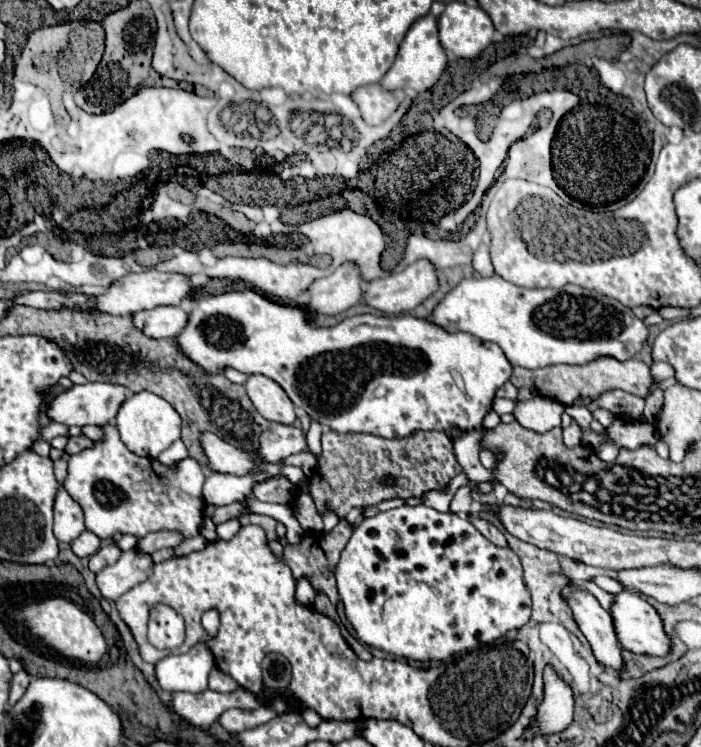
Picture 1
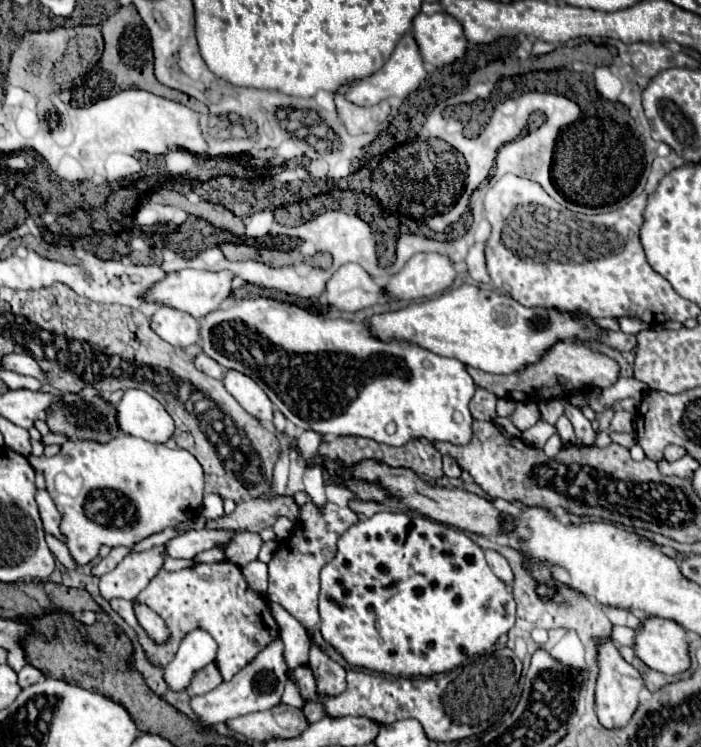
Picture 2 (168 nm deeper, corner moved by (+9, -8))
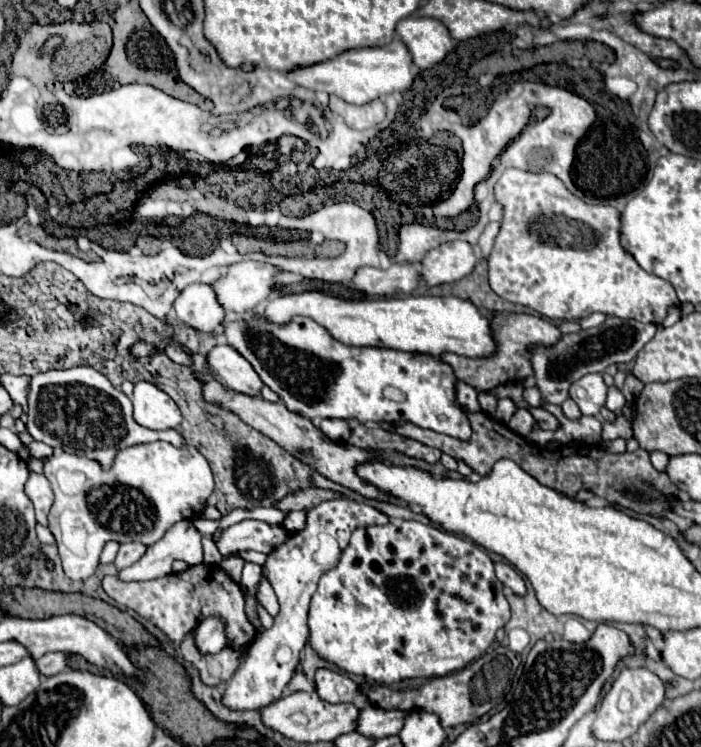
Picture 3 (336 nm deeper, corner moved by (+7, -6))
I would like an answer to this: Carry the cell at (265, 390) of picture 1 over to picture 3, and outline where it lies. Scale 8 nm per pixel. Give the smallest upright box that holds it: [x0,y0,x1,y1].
[206,342,264,396]

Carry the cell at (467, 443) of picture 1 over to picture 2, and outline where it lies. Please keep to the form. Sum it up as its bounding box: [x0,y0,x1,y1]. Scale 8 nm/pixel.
[444,454,462,478]

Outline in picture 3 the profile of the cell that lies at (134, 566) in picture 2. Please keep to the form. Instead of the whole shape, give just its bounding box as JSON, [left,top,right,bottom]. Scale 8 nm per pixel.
[120,520,202,580]

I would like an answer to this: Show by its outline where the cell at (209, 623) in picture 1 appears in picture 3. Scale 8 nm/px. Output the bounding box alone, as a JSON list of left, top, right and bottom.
[196,618,226,654]

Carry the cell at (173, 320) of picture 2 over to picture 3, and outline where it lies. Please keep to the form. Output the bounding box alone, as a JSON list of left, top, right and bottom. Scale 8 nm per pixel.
[174,282,224,332]

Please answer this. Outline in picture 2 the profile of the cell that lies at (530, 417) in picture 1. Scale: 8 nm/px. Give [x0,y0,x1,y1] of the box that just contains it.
[512,402,542,432]

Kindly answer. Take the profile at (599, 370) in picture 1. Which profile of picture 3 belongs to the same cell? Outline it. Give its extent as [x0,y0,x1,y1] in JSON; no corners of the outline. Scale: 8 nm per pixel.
[440,312,562,392]

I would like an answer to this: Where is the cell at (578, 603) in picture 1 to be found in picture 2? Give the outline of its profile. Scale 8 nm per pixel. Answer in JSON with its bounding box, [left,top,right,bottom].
[596,638,644,728]

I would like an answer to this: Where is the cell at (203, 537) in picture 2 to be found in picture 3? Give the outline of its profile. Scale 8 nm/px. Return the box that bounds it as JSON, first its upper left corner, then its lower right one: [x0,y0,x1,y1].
[216,520,290,556]

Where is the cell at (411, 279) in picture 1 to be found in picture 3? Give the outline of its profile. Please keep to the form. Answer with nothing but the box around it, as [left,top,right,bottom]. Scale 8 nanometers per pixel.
[422,242,476,286]

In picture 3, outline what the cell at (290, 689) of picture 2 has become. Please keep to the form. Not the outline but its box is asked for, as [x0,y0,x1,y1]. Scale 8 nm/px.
[256,578,278,616]

